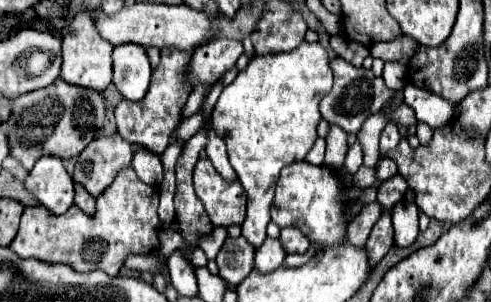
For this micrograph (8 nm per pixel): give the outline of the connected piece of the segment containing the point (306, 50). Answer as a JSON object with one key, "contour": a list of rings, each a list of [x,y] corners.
{"contour":[[[302,42],[298,48],[280,54],[264,54],[254,56],[246,70],[242,70],[232,84],[228,84],[214,110],[212,110],[212,126],[224,140],[228,148],[228,158],[232,168],[238,174],[246,194],[248,194],[248,214],[242,224],[242,236],[252,242],[252,246],[260,248],[266,240],[266,226],[270,222],[270,206],[272,206],[272,190],[276,188],[276,178],[280,170],[292,162],[304,160],[316,142],[316,126],[320,118],[320,98],[332,88],[332,70],[328,70],[328,54],[320,44]]]}

